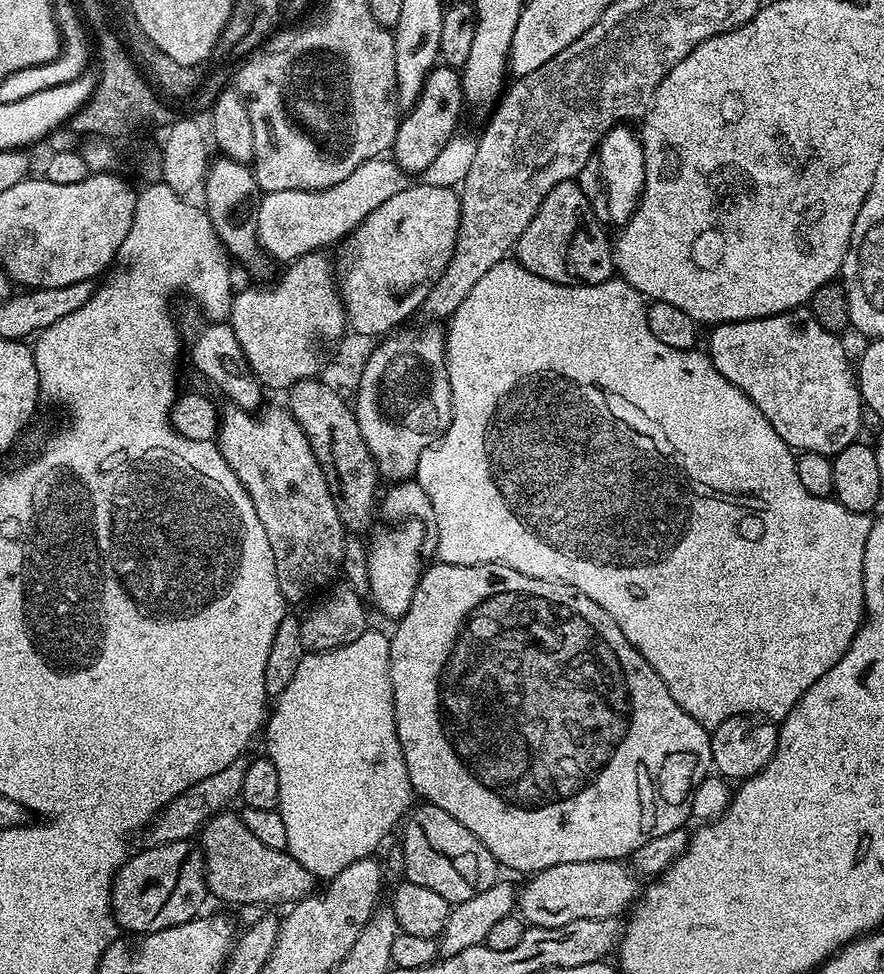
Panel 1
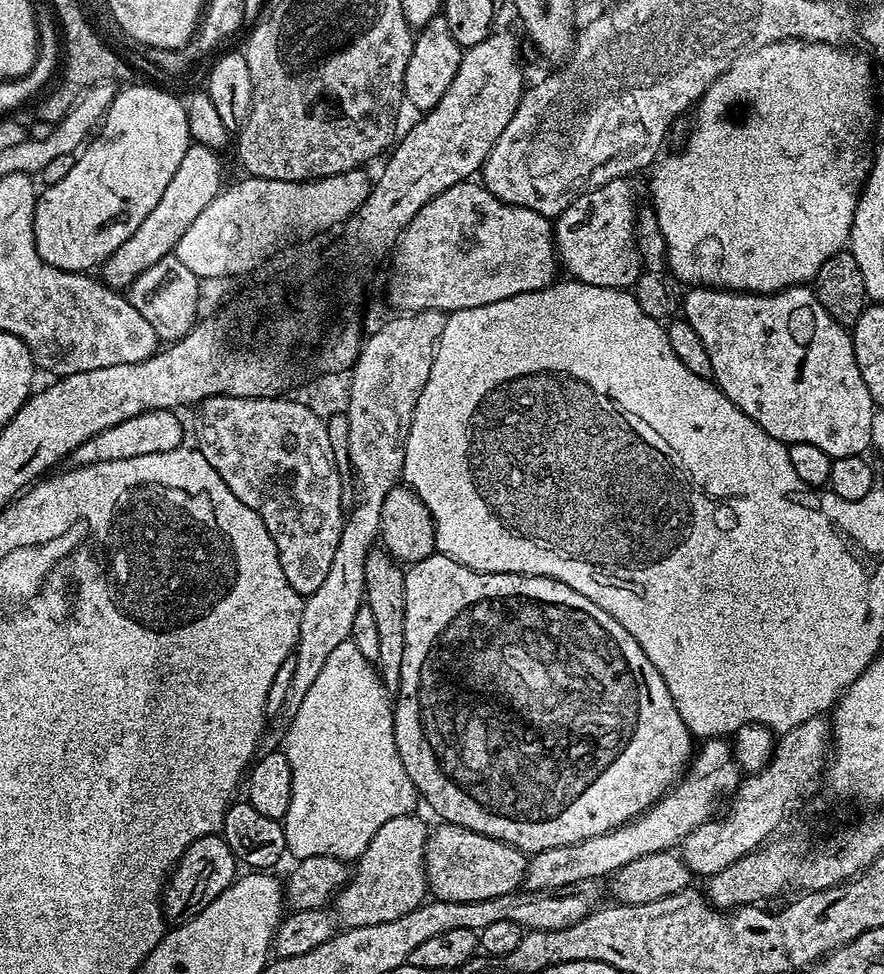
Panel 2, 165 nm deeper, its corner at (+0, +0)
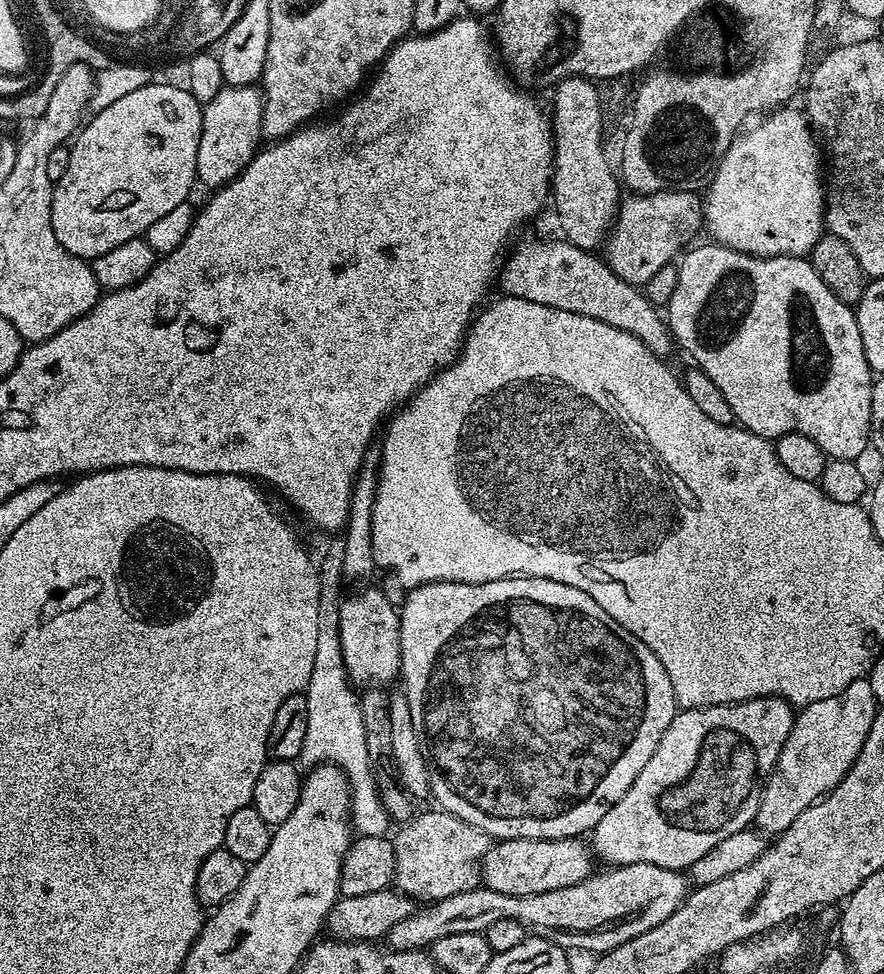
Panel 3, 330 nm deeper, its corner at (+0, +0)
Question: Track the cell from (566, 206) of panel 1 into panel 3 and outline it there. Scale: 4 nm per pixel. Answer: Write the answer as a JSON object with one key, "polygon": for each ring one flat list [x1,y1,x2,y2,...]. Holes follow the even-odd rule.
{"polygon":[[695,191,625,195,606,237,606,263,610,270,614,270,618,278,642,286,650,282,662,266,673,263,681,249,702,232,702,200,696,195]]}

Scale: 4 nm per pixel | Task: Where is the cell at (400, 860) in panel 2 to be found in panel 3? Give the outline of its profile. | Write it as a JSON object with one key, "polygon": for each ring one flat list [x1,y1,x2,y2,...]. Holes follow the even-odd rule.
{"polygon":[[443,810,435,811,424,812,421,816,420,813,413,815,412,819,401,827,404,829,392,840,396,855,395,887,404,895,411,896,416,902,431,902,450,898,459,892,481,887,482,861,494,843,493,837,470,826,470,822,462,822,462,818]]}

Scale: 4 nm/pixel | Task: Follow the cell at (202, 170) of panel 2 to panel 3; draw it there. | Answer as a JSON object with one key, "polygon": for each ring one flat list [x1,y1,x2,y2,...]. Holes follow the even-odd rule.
{"polygon":[[226,86,202,108,202,134,198,142,197,181,208,190,224,187,255,158,262,144,264,93,259,87]]}

